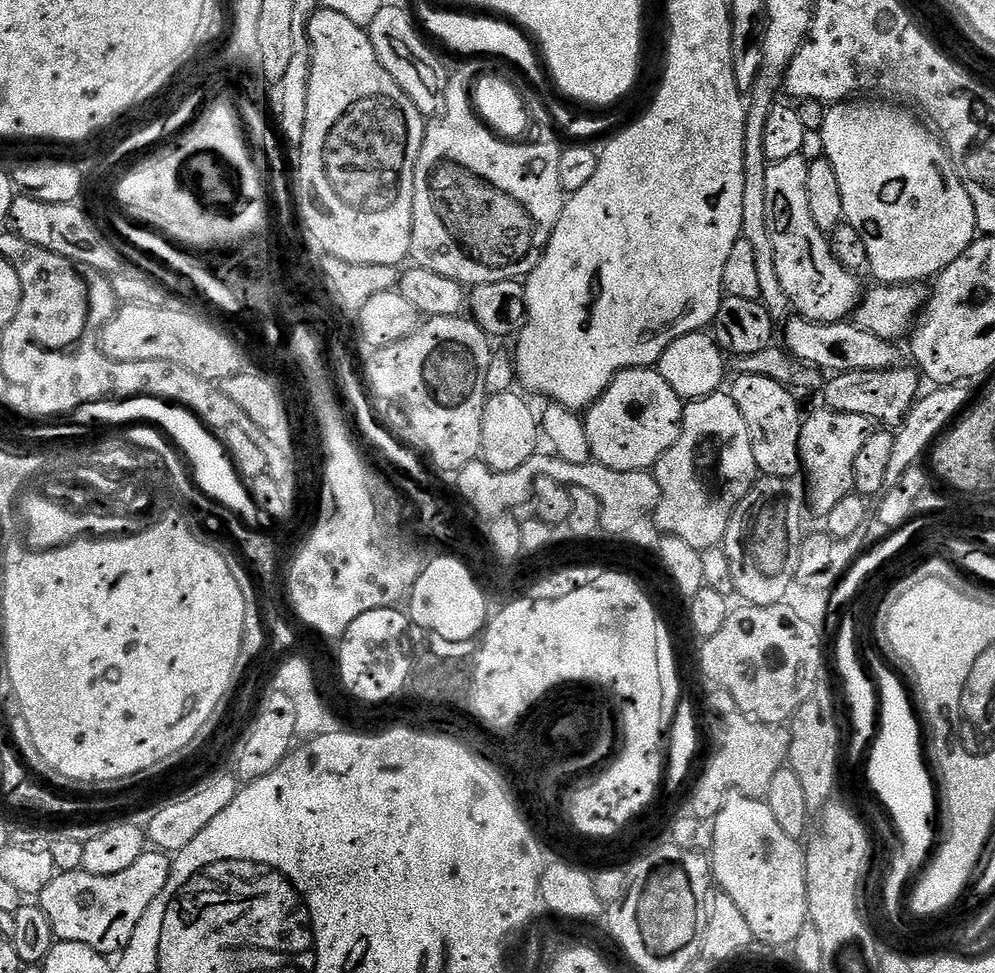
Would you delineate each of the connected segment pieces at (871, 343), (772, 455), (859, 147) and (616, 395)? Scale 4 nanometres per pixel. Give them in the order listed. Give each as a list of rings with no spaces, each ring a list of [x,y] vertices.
[[[796,314],[783,325],[783,328],[784,336],[788,339],[786,348],[793,361],[815,368],[824,374],[886,370],[895,368],[901,363],[900,352],[896,349],[899,347],[893,341],[878,338],[878,334],[862,330],[855,322],[819,324]]]
[[[737,375],[736,381],[733,382],[732,388],[730,387],[730,394],[734,398],[734,406],[738,406],[739,412],[742,414],[742,418],[746,418],[746,430],[750,430],[750,446],[754,446],[754,462],[756,463],[757,469],[765,477],[777,476],[783,480],[790,480],[799,477],[802,472],[802,465],[800,463],[800,426],[802,423],[802,412],[800,416],[800,404],[796,401],[796,396],[791,391],[793,390],[789,385],[780,384],[774,378],[762,378],[761,376],[742,376]]]
[[[860,102],[831,105],[825,111],[828,113],[820,128],[823,155],[834,166],[838,186],[842,186],[842,206],[847,227],[852,227],[860,235],[864,252],[868,255],[868,264],[881,285],[931,281],[977,239],[974,202],[970,202],[970,194],[966,194],[960,179],[956,177],[943,143],[927,127],[924,129],[914,117],[891,108],[896,107],[891,103],[856,103]]]
[[[655,367],[627,368],[625,372],[612,379],[610,386],[592,403],[592,407],[583,413],[586,438],[590,440],[592,460],[606,466],[610,470],[623,472],[643,472],[655,469],[656,463],[678,442],[678,434],[684,417],[685,401],[680,399],[674,390],[670,390],[670,382],[662,378]]]

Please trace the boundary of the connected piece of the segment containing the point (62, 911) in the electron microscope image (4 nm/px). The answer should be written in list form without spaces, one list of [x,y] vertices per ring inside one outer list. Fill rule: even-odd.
[[[145,850],[138,858],[138,862],[134,862],[134,866],[126,866],[126,870],[120,871],[119,874],[103,876],[83,870],[61,871],[54,878],[54,882],[50,882],[50,886],[46,886],[46,890],[42,890],[38,897],[40,908],[46,914],[46,918],[50,918],[53,937],[57,941],[82,942],[82,946],[90,946],[90,950],[101,952],[106,957],[123,952],[130,938],[134,938],[134,930],[138,922],[142,922],[142,914],[150,910],[150,902],[154,902],[154,898],[162,894],[170,878],[172,861],[173,857],[167,852]]]

